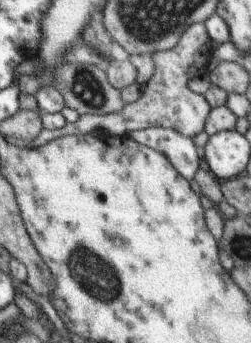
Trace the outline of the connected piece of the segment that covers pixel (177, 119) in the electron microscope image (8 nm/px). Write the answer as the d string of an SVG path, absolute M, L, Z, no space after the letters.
M203 23L190 25L172 50L151 53L154 71L151 79L140 88L141 98L138 101L126 104L124 109L114 114L82 114L76 122L66 122L66 126L62 128L42 128L40 134L30 142L29 147L38 148L61 136L83 135L104 128L110 135L123 137L147 128L164 127L176 129L181 135L192 139L204 130L206 117L212 108L204 95L188 88L188 80L195 76L205 76L210 71L213 54L211 41Z

